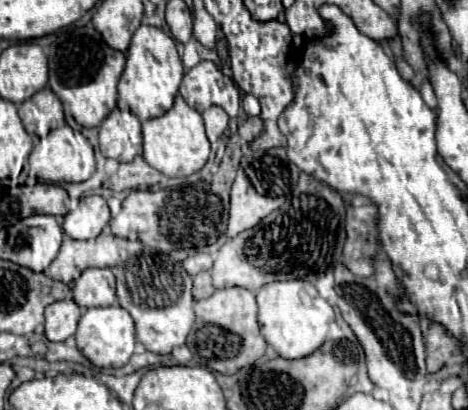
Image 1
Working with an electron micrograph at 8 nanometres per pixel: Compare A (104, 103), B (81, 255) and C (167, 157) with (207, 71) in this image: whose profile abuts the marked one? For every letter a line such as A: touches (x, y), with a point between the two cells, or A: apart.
A: apart
B: apart
C: touches (189, 104)

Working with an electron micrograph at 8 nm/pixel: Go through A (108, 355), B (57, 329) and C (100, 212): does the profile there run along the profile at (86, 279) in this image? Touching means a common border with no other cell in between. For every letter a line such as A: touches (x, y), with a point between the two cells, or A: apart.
A: touches (100, 306)
B: touches (76, 303)
C: apart

